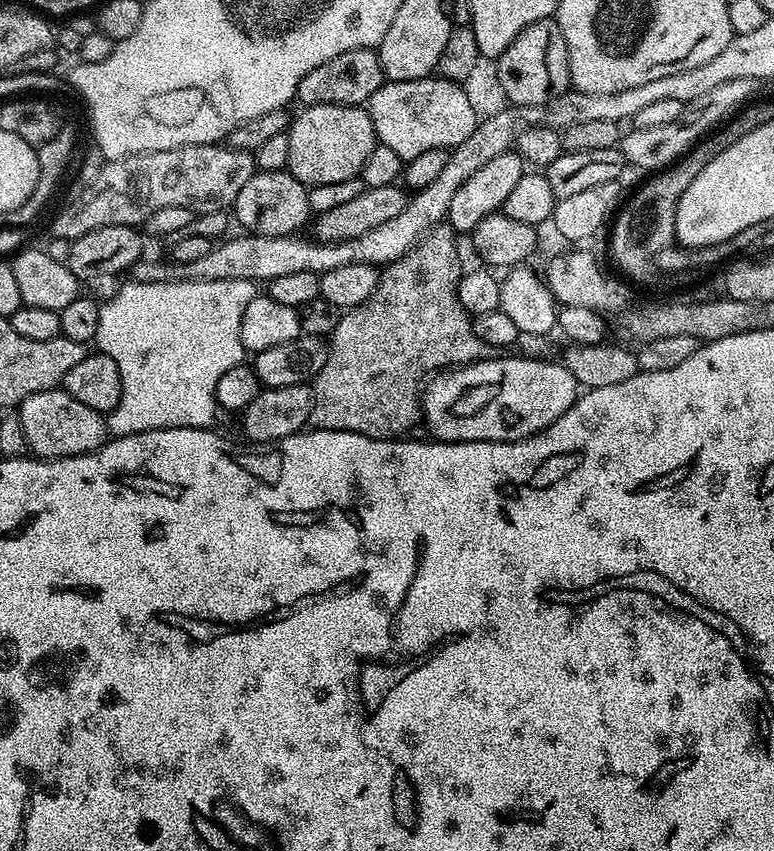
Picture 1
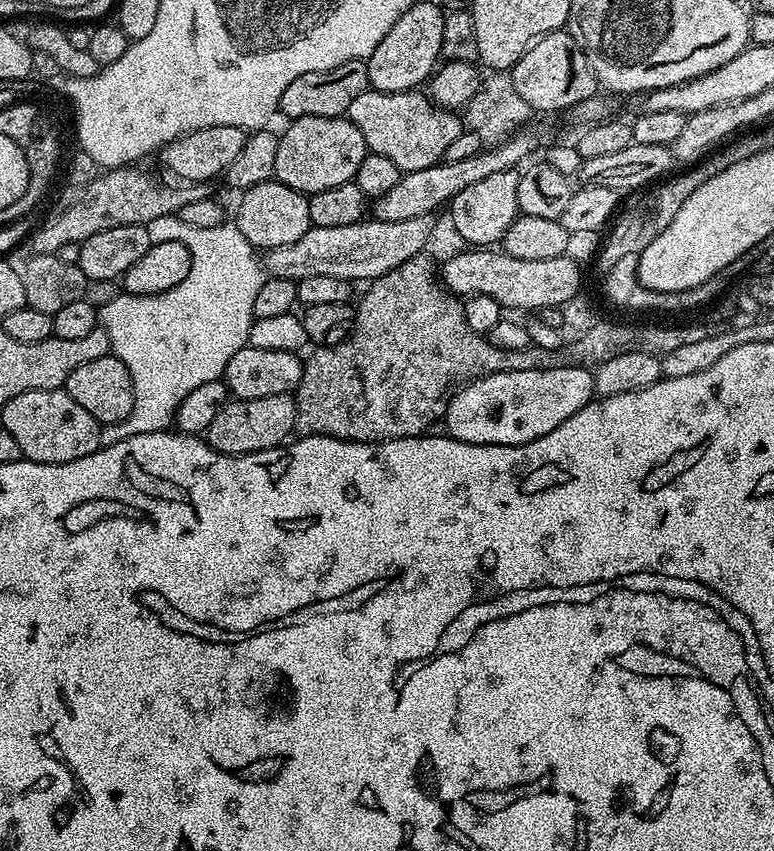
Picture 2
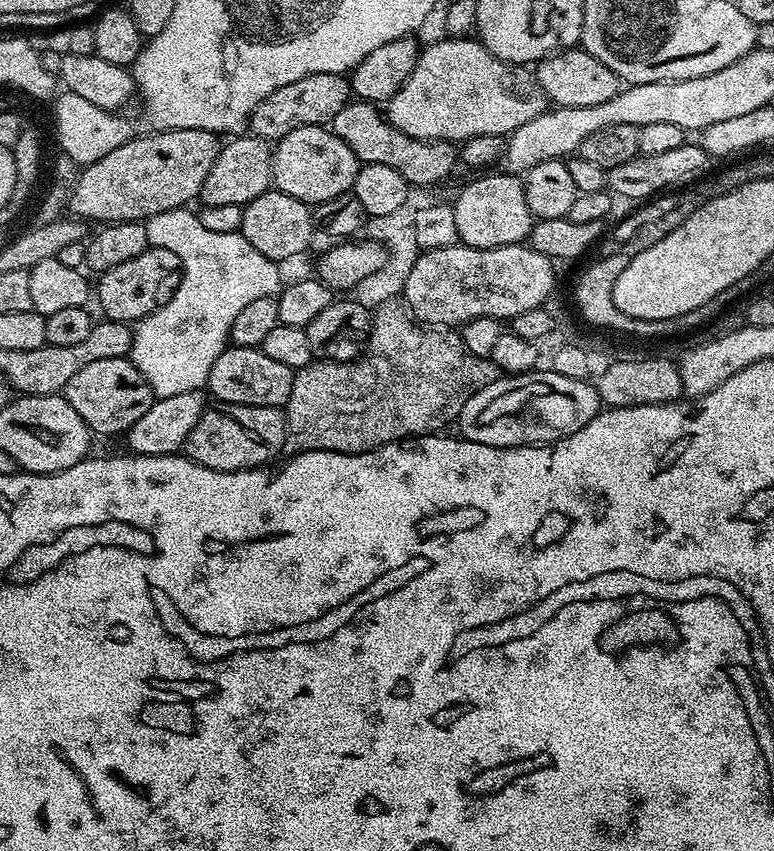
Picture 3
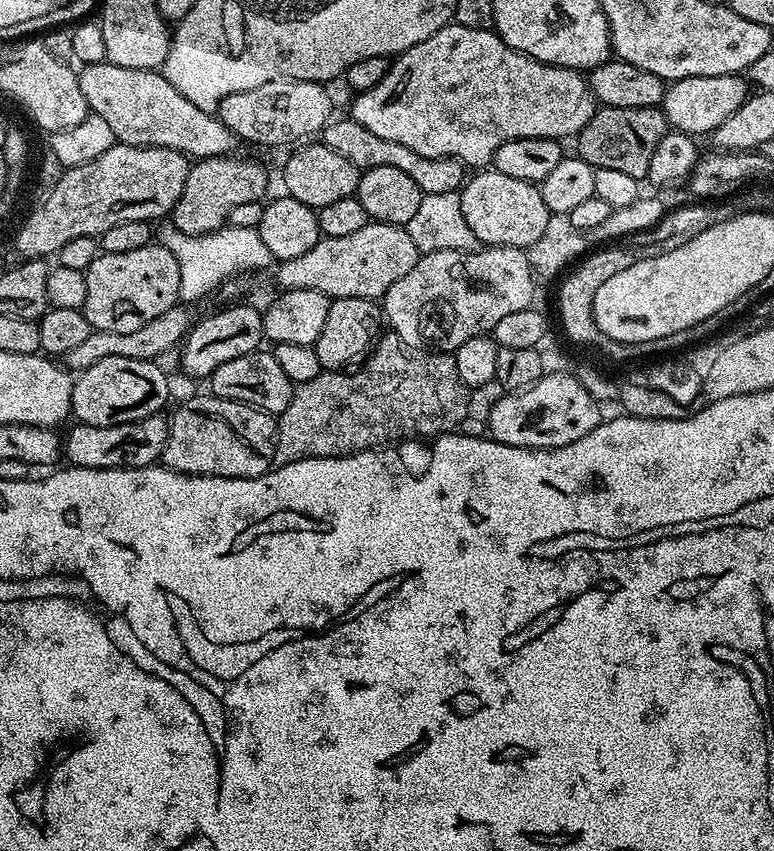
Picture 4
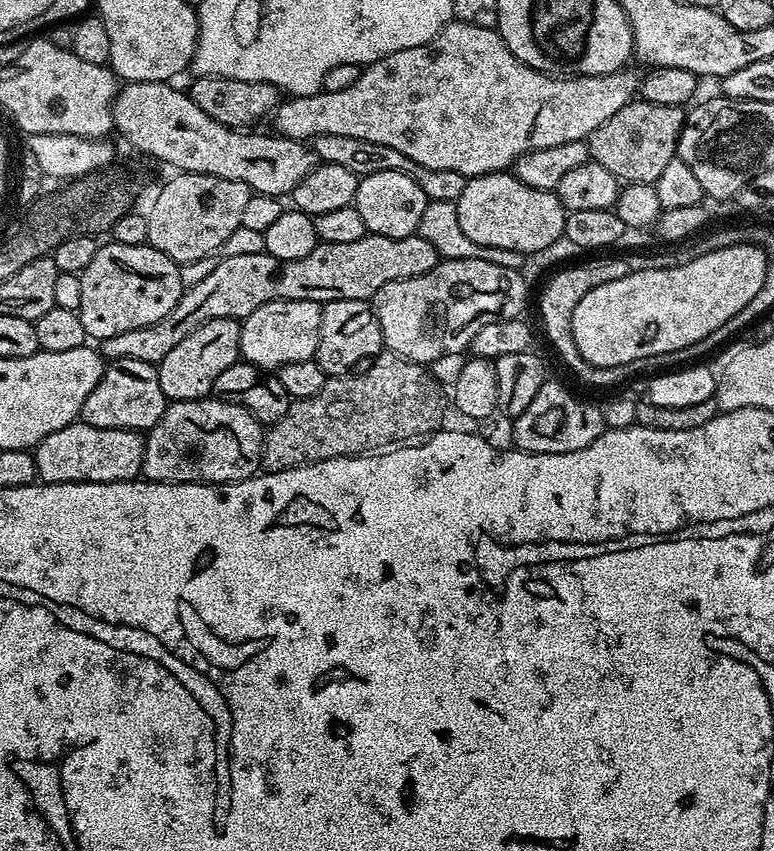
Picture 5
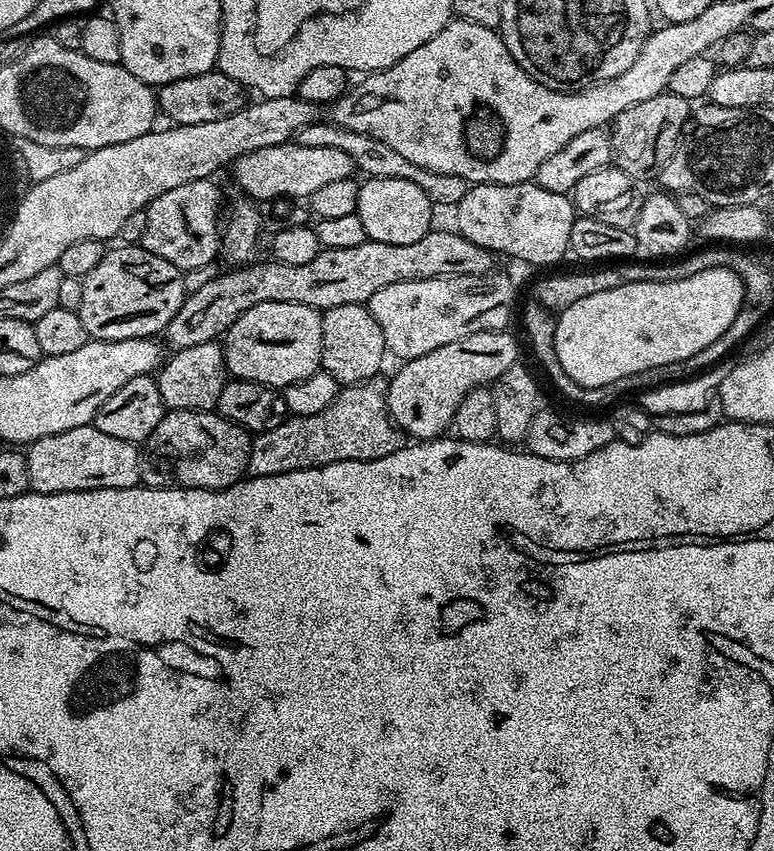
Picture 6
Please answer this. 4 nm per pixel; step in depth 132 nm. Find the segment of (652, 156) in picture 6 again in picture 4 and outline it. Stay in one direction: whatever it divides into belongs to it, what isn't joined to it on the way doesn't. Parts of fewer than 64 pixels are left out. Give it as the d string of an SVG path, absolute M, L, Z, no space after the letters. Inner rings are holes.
M597 107L594 118L582 126L582 130L574 137L575 155L584 160L591 168L605 168L606 170L619 170L630 174L630 178L643 181L650 170L650 158L654 155L654 149L658 142L670 131L668 119L664 117L659 107L654 108L605 108Z

